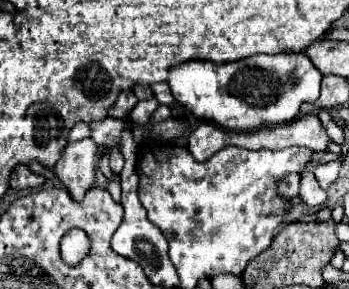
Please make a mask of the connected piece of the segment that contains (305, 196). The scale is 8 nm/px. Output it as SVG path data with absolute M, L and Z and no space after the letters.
M302 171L300 173L300 191L298 197L308 209L322 209L328 203L328 193L318 185L316 177L312 171Z

